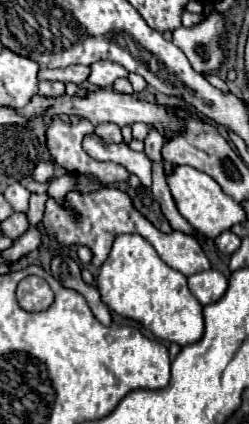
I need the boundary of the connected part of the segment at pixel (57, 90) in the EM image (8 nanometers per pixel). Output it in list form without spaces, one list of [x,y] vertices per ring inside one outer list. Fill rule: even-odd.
[[[42,80],[42,82],[40,82],[40,94],[46,96],[46,98],[64,96],[64,84],[62,84],[62,82],[48,82],[48,80]]]

